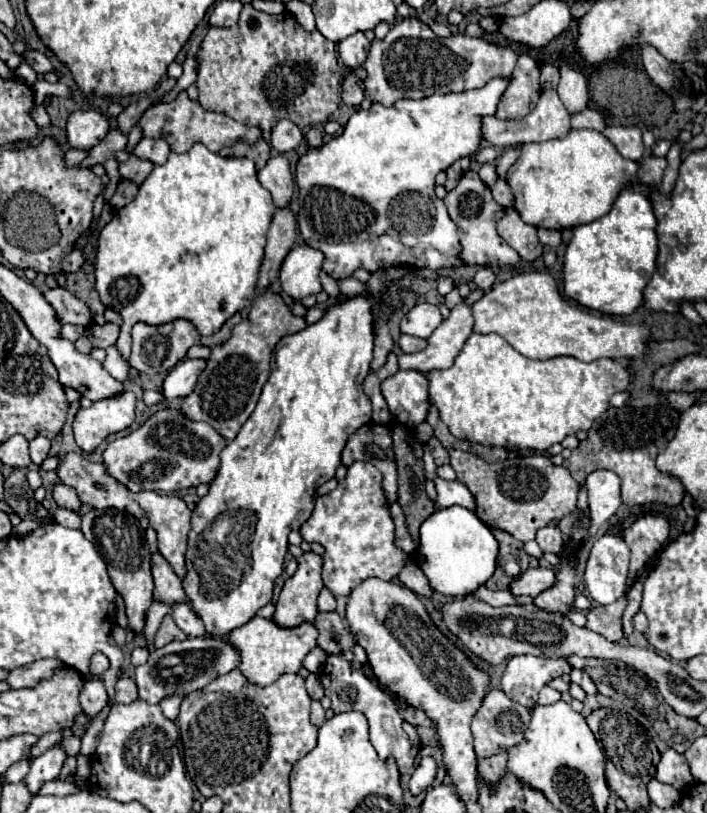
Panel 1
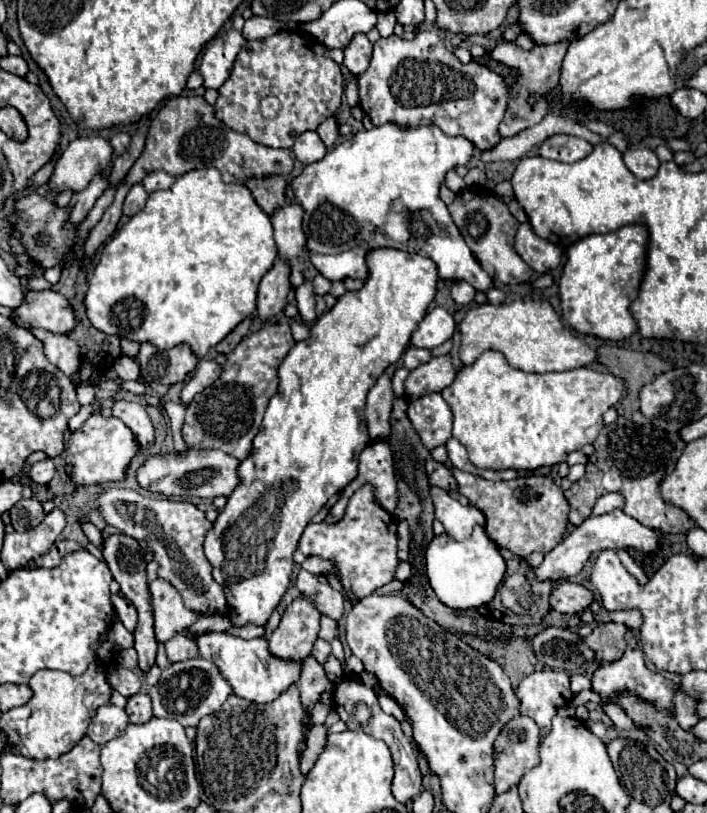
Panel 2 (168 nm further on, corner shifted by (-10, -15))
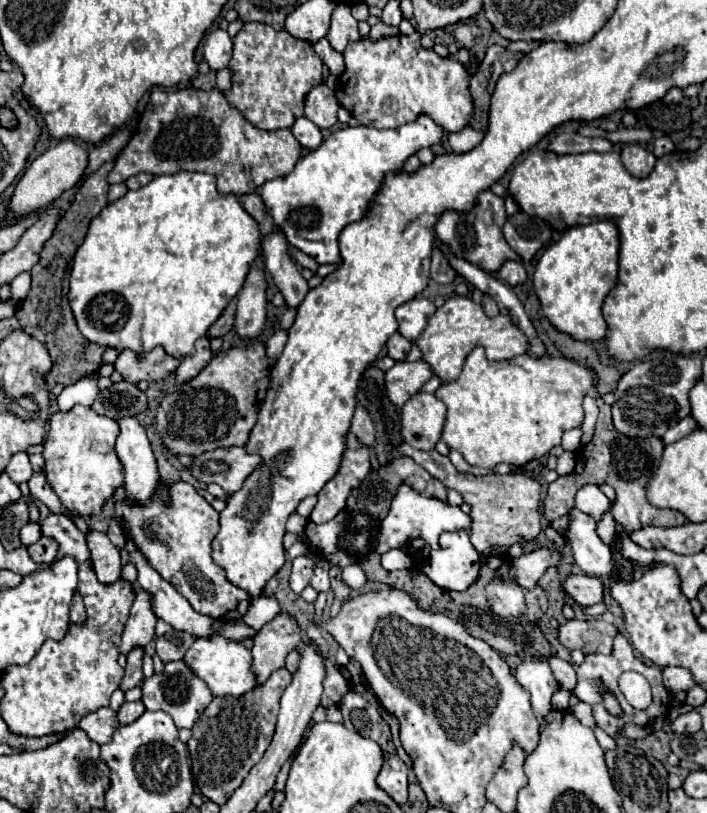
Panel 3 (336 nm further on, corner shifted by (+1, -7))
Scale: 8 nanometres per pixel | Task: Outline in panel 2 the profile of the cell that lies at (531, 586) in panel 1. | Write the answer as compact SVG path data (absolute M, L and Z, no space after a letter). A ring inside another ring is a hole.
M557 582L549 594L549 604L553 610L573 616L573 614L581 614L585 608L589 608L589 604L593 602L593 594L579 584L573 582Z

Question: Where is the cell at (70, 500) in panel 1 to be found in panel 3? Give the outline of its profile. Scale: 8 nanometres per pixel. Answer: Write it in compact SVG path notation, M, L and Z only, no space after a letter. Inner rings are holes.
M90 530L86 538L88 538L88 548L92 552L92 562L94 562L98 580L104 584L116 582L122 570L122 562L118 558L116 546L108 540L106 534L96 532L96 530Z

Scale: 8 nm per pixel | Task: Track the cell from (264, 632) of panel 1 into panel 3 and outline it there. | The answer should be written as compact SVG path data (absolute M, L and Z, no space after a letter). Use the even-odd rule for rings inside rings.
M220 634L212 638L196 638L184 656L186 666L206 682L212 696L242 696L250 692L256 686L256 676L250 670L250 660L250 650L246 650L242 642L230 642Z

